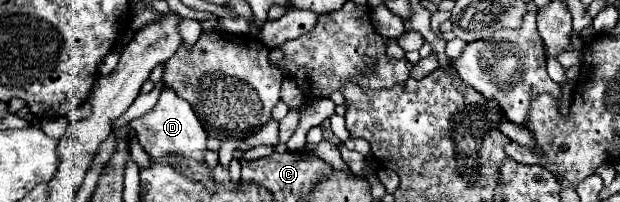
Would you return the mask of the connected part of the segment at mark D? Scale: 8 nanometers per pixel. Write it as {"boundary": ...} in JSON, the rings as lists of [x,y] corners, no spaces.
{"boundary":[[[166,86],[162,88],[156,106],[150,112],[146,112],[144,116],[132,120],[130,126],[134,128],[140,146],[148,152],[150,158],[158,158],[158,156],[166,156],[166,154],[182,154],[182,156],[188,156],[194,160],[204,158],[206,132],[204,132],[202,124],[194,116],[194,110],[190,108],[190,104],[184,98],[176,96],[176,92]]]}

